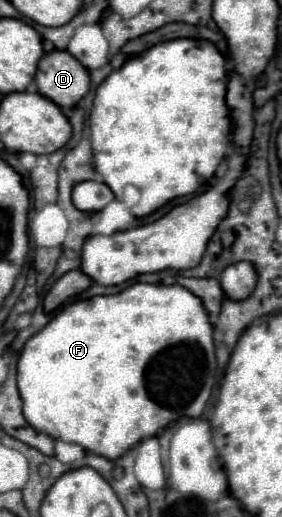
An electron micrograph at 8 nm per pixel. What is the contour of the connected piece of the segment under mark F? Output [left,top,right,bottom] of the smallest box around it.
[16,283,216,461]

